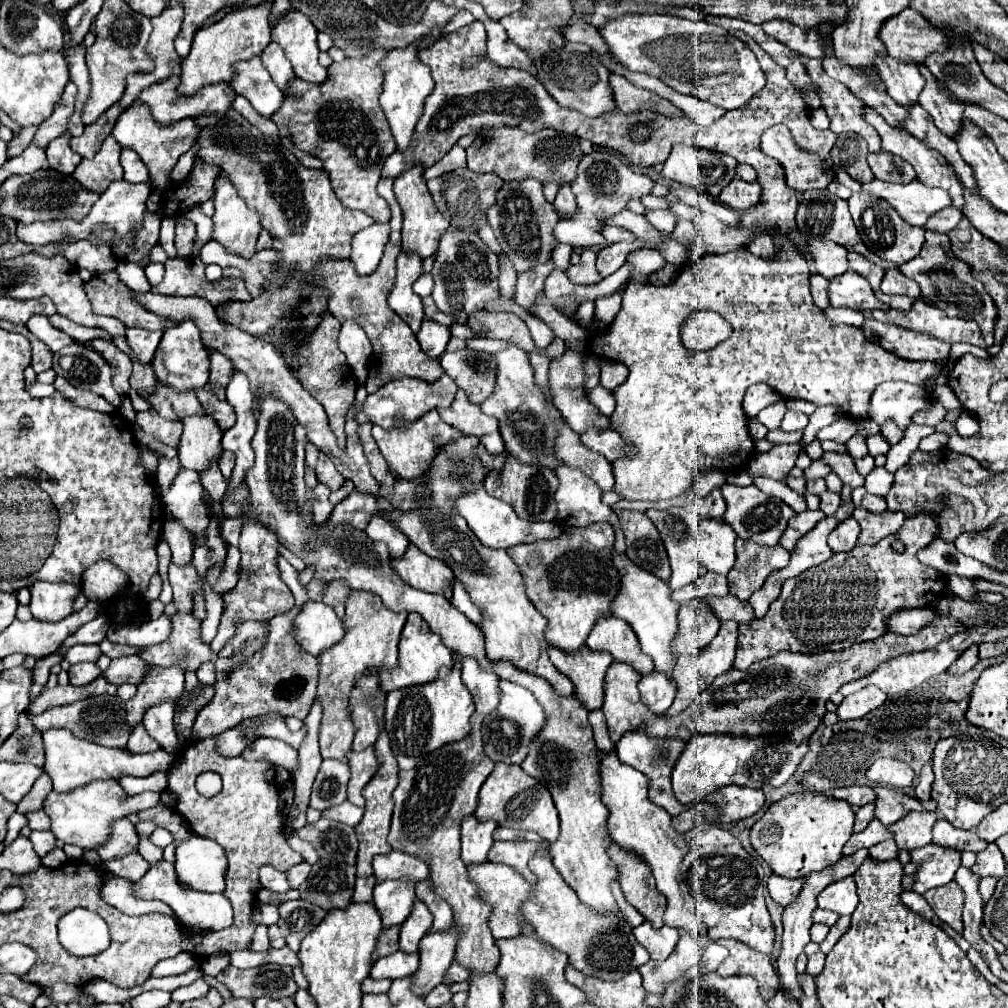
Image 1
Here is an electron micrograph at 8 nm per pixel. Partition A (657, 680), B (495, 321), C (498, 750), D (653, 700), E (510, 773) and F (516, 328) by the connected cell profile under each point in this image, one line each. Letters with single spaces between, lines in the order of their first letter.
A D
B F
C
E

